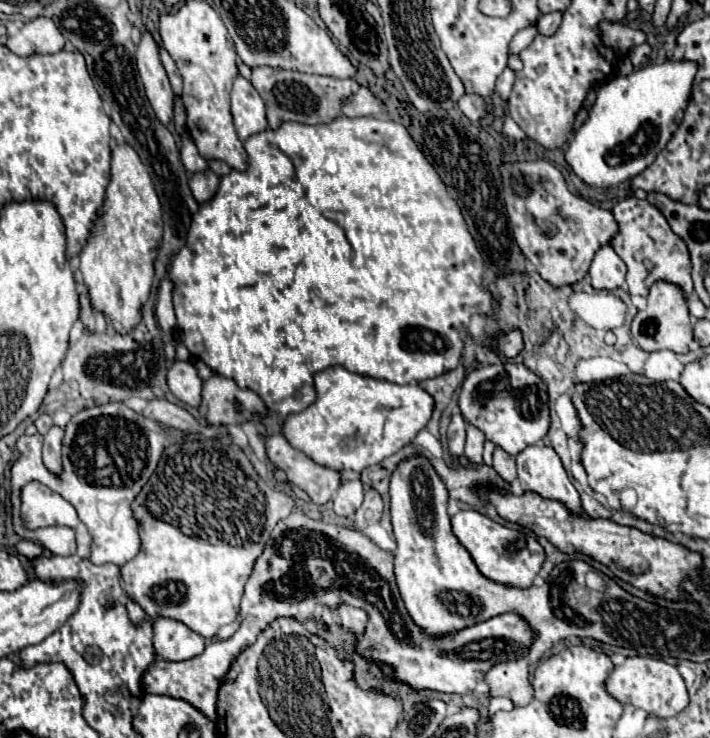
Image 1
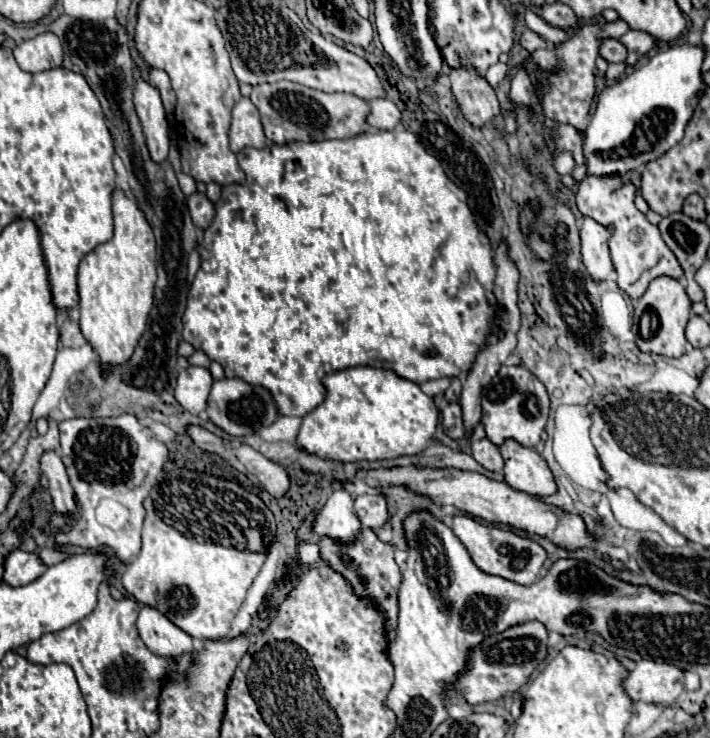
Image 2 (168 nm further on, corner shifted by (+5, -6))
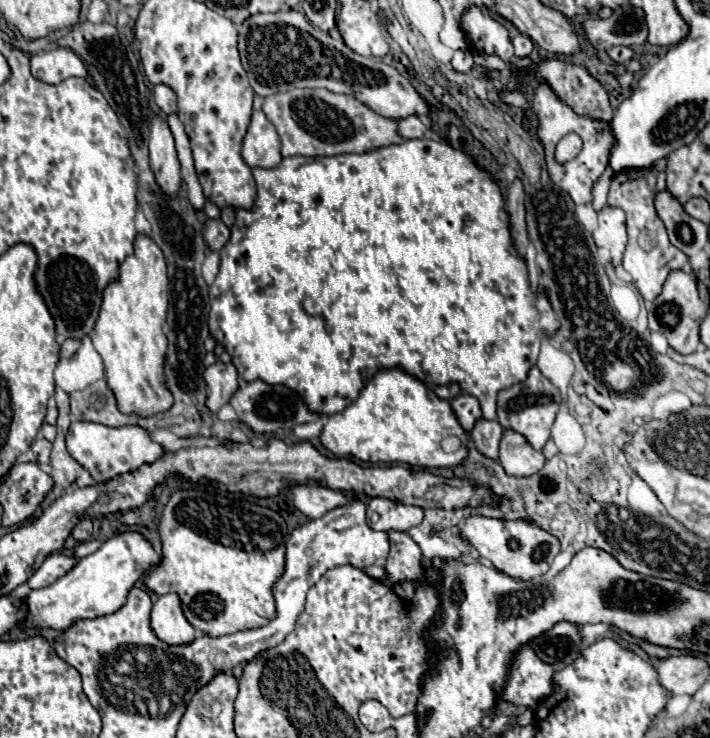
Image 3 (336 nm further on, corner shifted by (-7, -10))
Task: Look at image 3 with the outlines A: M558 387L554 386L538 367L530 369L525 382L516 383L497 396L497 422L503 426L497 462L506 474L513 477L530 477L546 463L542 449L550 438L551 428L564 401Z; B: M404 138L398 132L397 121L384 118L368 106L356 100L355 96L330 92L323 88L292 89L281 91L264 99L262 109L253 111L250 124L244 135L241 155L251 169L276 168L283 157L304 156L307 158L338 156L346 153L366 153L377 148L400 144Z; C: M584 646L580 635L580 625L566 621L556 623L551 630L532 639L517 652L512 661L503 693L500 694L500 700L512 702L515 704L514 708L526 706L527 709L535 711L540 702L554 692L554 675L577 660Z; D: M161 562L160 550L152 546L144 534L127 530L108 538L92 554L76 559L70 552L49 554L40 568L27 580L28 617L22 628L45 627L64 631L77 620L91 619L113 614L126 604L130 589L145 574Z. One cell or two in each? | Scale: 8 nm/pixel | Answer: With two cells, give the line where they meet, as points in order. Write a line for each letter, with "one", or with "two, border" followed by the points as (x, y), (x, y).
A: two, border (504, 429), (506, 427), (513, 428), (535, 449), (541, 451)
B: two, border (262, 109), (261, 111), (277, 133), (280, 142), (279, 152), (282, 157)
C: one
D: two, border (77, 559), (68, 571), (49, 585), (28, 590)

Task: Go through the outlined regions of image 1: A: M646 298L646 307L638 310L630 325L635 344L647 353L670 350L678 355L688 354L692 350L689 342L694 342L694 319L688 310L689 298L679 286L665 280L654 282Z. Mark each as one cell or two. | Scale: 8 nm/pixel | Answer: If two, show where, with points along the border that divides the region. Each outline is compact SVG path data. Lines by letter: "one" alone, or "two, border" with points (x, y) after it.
A: one

